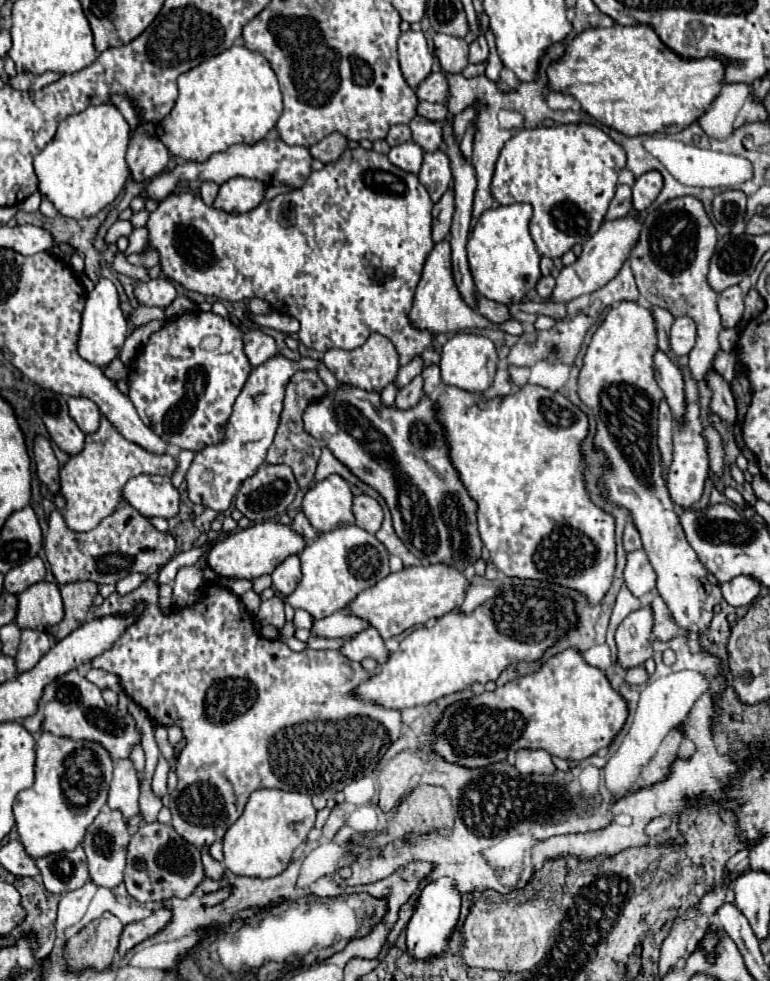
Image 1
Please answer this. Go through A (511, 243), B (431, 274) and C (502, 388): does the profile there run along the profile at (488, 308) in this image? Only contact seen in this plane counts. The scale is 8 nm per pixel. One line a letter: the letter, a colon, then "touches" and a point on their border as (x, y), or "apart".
A: touches (492, 300)
B: touches (484, 316)
C: apart

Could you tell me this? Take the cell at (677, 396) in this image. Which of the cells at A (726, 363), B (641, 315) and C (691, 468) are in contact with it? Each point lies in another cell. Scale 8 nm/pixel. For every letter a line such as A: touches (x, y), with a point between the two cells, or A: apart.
A: apart
B: touches (655, 377)
C: touches (684, 392)

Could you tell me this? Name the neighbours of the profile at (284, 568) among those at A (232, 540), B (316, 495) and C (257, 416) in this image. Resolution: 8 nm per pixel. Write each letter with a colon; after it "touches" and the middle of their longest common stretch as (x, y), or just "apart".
A: touches (283, 560)
B: apart
C: apart

